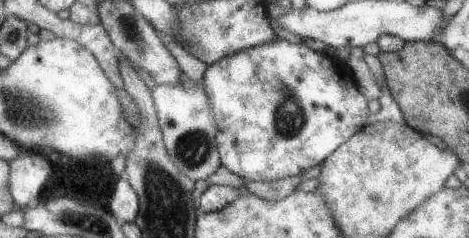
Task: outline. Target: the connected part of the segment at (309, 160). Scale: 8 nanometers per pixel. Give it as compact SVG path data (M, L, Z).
M283 35L266 41L264 44L253 46L249 49L242 49L240 52L225 56L207 66L203 76L208 94L210 95L211 109L214 120L217 124L217 143L221 164L230 172L244 178L245 181L275 181L286 176L296 176L307 168L312 168L326 160L342 143L345 143L351 136L354 136L362 127L371 121L372 113L369 111L369 104L362 92L358 89L350 67L338 63L326 53L314 51L304 42L294 43L289 41L289 36Z

